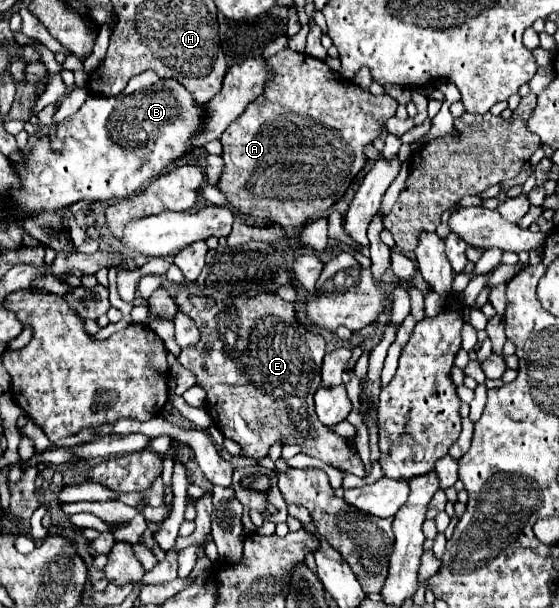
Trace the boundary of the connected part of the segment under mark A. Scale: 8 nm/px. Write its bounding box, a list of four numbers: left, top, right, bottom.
[219,49,397,231]

